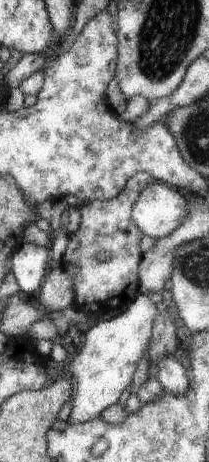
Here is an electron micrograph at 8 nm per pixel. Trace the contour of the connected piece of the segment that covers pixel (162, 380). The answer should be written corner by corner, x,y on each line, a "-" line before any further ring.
164,355
156,361
156,381
164,393
184,395
189,384
187,369
172,355

